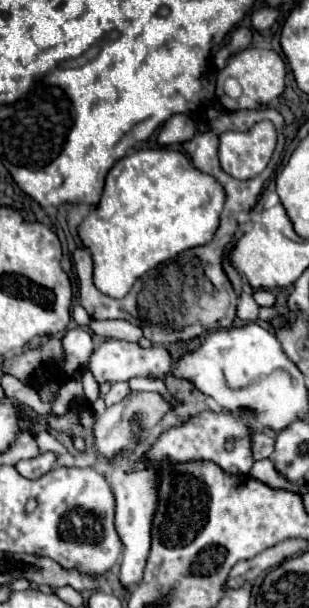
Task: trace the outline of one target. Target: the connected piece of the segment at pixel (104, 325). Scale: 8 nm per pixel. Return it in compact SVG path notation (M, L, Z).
M91 320L89 328L97 334L97 336L103 336L107 340L135 340L139 342L141 340L141 328L139 326L133 326L125 320Z

